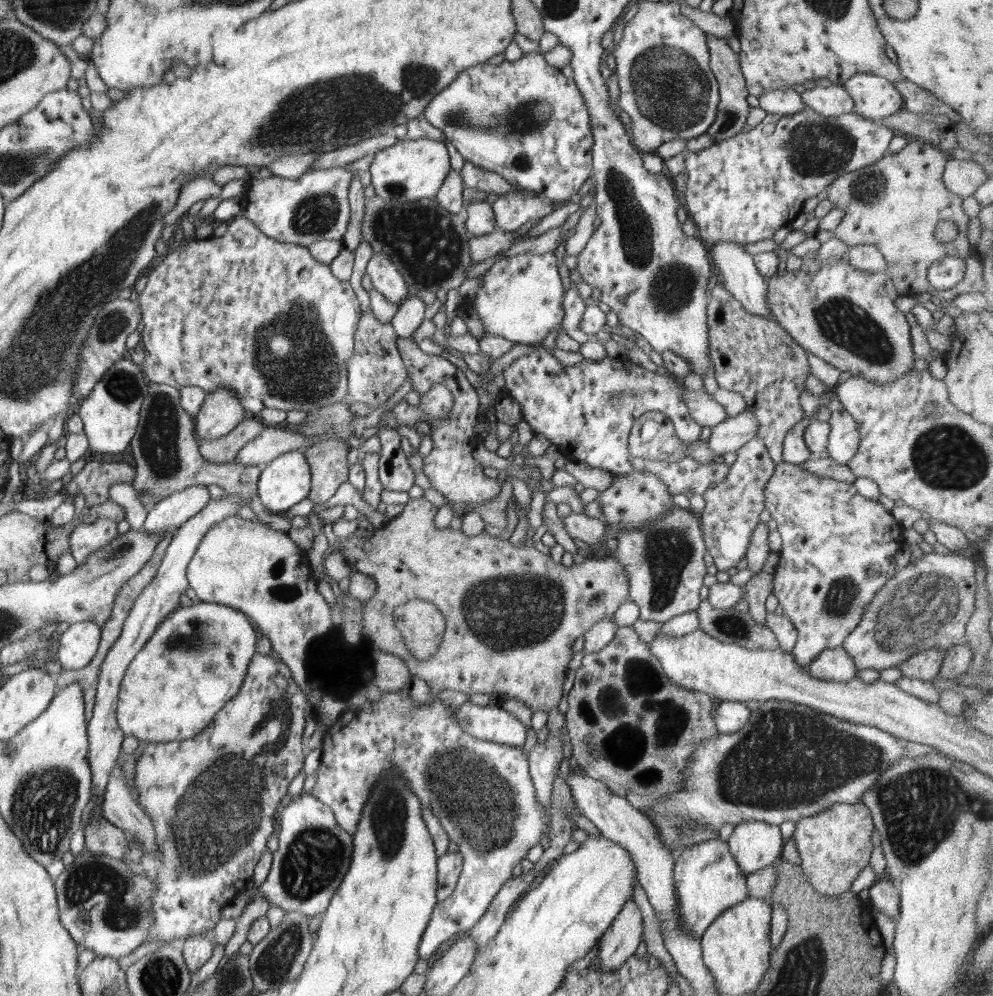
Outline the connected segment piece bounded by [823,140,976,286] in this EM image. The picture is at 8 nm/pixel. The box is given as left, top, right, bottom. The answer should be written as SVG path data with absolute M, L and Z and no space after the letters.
M922 140L908 142L899 152L885 154L878 162L873 165L853 170L834 179L834 182L827 186L827 192L823 195L834 204L834 207L844 211L839 225L832 231L834 238L839 238L846 245L860 246L870 244L877 246L883 254L887 263L890 264L890 278L902 280L906 286L910 282L924 282L927 279L928 269L933 262L940 260L948 255L948 244L938 242L934 236L936 224L942 220L952 218L952 222L958 226L960 234L954 240L952 255L960 258L966 256L966 246L974 238L976 228L975 222L964 213L962 201L956 193L949 191L943 181L943 172L948 162L948 156L934 145L925 143Z

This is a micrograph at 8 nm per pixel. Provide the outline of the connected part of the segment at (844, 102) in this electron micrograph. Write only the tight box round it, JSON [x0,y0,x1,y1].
[801,84,854,117]

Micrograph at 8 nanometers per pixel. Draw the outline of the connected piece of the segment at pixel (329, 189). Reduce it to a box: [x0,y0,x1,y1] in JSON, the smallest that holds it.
[242,167,352,248]

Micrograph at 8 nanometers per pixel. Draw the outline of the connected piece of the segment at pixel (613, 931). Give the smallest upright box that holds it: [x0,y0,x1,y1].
[599,900,643,972]

